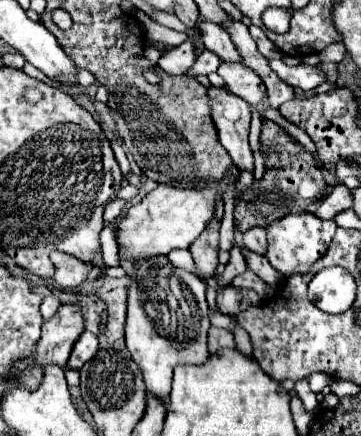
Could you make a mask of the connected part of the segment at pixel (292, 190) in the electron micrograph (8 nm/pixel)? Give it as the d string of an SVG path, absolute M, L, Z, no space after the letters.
M266 119L262 121L260 143L272 143L272 147L276 147L276 155L268 155L266 159L266 163L272 163L274 167L272 171L266 171L260 181L254 181L244 191L238 191L234 221L240 231L248 231L252 227L268 227L272 221L294 213L296 207L298 211L304 211L310 203L322 201L328 195L328 185L320 173L316 159L276 123Z

